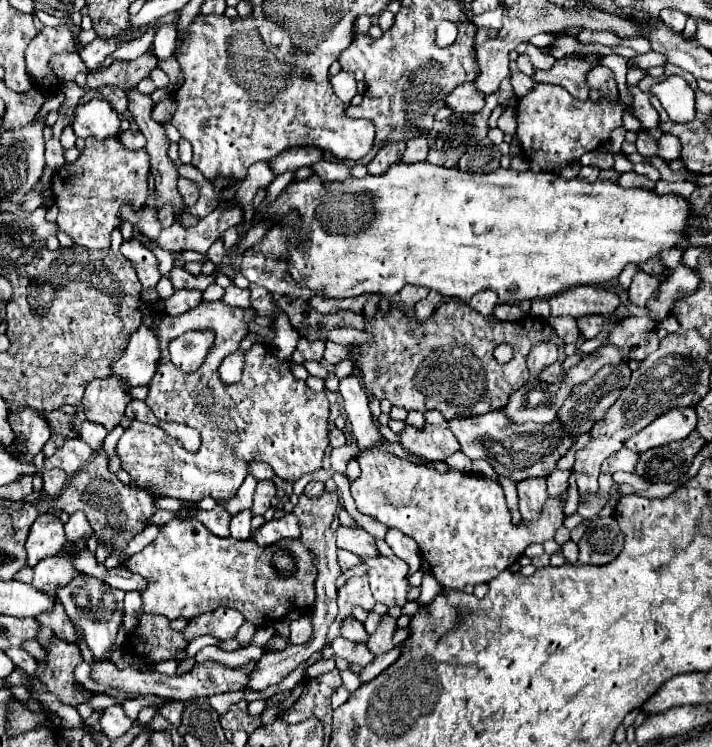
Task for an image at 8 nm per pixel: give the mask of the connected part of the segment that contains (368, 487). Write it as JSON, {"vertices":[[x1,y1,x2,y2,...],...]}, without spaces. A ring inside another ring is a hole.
{"vertices":[[341,378,339,394,351,424,351,434,363,450,357,456,361,476,351,484,351,496,357,510,389,528,399,528,405,536,413,538,441,588,463,590,467,584,475,586,493,580,495,574,517,562,529,544,551,540,555,530,563,524,561,496,547,498,545,514,537,520,521,520,521,524,515,526,499,482,455,468,449,468,447,474,439,474,435,468,417,466,385,452,379,448,381,436,371,420,369,400,361,378]]}

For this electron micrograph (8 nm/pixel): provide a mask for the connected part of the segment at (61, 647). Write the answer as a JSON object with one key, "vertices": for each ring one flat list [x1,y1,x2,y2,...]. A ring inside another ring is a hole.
{"vertices":[[53,638,49,646,45,646,47,656,45,660,37,660,35,676,41,680,41,684,57,696,67,706,79,706,91,698,91,692,77,688,73,672,83,662,79,648,71,642,63,642,59,638]]}

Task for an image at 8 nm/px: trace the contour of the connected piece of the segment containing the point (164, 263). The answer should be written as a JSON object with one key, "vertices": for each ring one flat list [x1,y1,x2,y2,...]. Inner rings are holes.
{"vertices":[[147,242,147,246,153,250,153,254,157,256,159,260,159,272,165,276,165,278,171,278,171,270,175,266,175,256,171,252,165,252,161,248,155,246,155,242]]}

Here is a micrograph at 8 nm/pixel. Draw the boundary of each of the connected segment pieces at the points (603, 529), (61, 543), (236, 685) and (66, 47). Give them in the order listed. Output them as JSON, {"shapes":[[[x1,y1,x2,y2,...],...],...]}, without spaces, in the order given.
{"shapes":[[[613,516,593,518,583,538,579,540,579,566,603,566,617,558,623,550,623,532]],[[41,514,33,522,27,544,25,544,27,566,33,568,43,558,51,558,51,556,65,552,67,546,69,546,69,542,65,538,65,530,63,530,61,520,53,514]],[[111,662,91,664,93,678,97,682,103,682,103,684,109,684,109,686,119,688,123,692,131,692,131,694,139,694,139,696,153,694,153,696,161,696,163,700,179,700,179,702,187,702,187,700,197,698,197,696,213,696,213,694,221,694,221,692,247,690,249,676,255,668,257,668,257,662,249,662,249,664,243,664,239,668,227,668,227,666,221,666,217,662,201,662,201,664,195,664,193,670,183,674,183,676,167,676,167,674,161,674,155,670,147,670,147,672,141,672,135,668,119,670]],[[59,24,59,26,43,26,37,36,31,40,25,58,27,58,27,70,35,78,37,88,55,94,59,92,59,82,55,74,49,68,49,58,59,52,75,52,75,38,69,26]]]}

